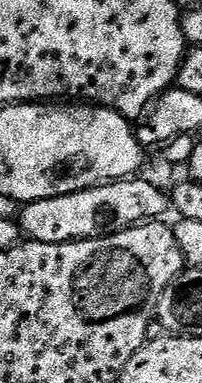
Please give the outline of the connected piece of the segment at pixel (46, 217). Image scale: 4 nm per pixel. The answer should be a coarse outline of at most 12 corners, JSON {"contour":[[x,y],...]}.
{"contour":[[111,180],[25,205],[20,228],[45,244],[154,222],[168,196]]}

